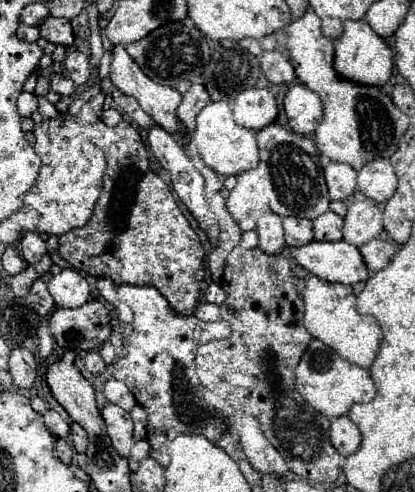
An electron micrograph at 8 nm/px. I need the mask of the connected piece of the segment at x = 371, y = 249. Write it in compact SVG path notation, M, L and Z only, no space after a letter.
M374 238L366 244L362 244L362 256L366 258L370 274L384 268L392 260L392 256L396 256L396 252L398 252L398 248L392 242L380 240L380 238Z

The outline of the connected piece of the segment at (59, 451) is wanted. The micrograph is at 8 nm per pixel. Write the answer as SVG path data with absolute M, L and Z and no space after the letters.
M58 438L56 448L54 448L54 456L60 458L64 464L72 462L72 448L70 448L70 444L64 438Z

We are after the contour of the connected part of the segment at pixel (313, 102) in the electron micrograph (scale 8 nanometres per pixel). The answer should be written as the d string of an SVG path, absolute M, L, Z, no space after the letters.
M296 82L288 90L283 100L283 109L289 121L289 125L298 134L314 134L318 122L324 116L324 104L316 92L312 92L308 86Z

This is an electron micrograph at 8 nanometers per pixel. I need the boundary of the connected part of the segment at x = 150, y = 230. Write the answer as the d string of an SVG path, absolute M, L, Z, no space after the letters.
M122 120L118 126L108 128L104 122L92 122L84 126L84 136L94 140L94 144L106 154L108 170L102 182L100 198L94 206L94 214L84 228L74 228L60 238L58 254L76 270L86 272L96 278L112 278L116 284L150 284L162 290L162 294L170 300L170 306L178 314L194 314L200 306L202 288L200 282L204 276L194 276L198 270L204 268L206 252L198 235L192 228L188 218L180 212L174 192L166 186L158 174L154 174L148 166L138 162L138 144L142 142L140 132L128 120Z

